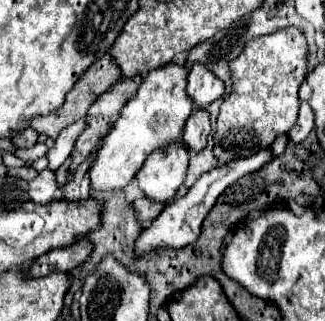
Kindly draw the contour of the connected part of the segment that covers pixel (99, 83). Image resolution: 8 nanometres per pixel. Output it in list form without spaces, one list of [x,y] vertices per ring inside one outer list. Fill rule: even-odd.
[[[105,54],[101,60],[93,62],[93,66],[89,66],[89,70],[85,70],[85,74],[81,76],[81,80],[77,80],[77,86],[73,86],[73,90],[67,94],[65,104],[59,110],[55,110],[49,116],[33,118],[29,128],[33,128],[39,134],[57,138],[63,128],[85,118],[89,106],[103,92],[107,92],[119,78],[121,78],[119,68],[113,64],[111,56]]]

